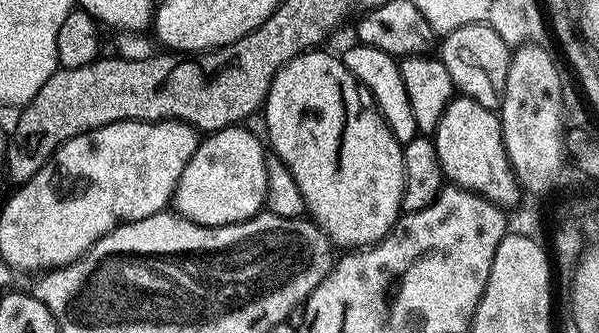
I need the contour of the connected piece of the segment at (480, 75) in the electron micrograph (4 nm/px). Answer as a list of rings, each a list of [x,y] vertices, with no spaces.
[[[469,22],[467,26],[456,28],[445,35],[440,42],[440,57],[452,84],[459,95],[476,100],[484,108],[497,111],[502,104],[502,93],[506,90],[508,64],[512,53],[511,47],[492,28]]]

